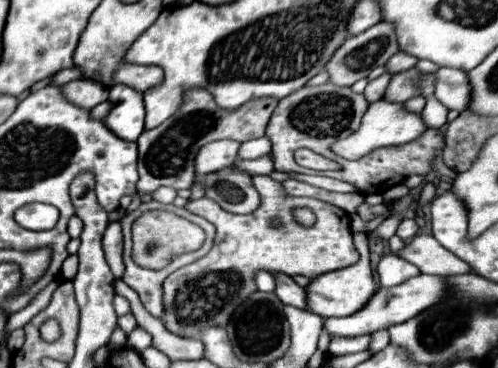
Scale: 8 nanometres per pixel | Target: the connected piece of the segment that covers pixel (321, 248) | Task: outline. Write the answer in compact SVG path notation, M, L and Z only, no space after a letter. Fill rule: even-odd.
M256 175L254 177L254 187L256 191L260 193L260 207L250 213L250 215L232 215L232 213L226 213L218 203L202 197L202 199L196 199L196 201L188 201L186 209L208 219L210 223L216 225L216 239L214 239L214 245L212 249L208 251L206 257L174 271L166 281L164 281L164 325L176 333L176 335L182 335L182 337L198 337L200 335L200 329L202 327L208 327L208 325L224 325L230 315L234 313L234 309L246 299L250 297L254 291L256 291L256 285L254 285L254 273L258 269L266 269L266 271L280 271L280 273L286 273L290 277L294 275L306 275L310 279L322 275L322 273L328 273L328 271L336 271L336 269L344 269L348 265L354 265L358 263L358 251L352 243L352 229L350 229L350 217L348 213L344 213L342 209L334 207L334 205L328 205L324 201L318 201L318 199L310 199L310 197L284 197L284 191L282 191L282 185L268 179L268 177L262 177L262 175ZM296 207L308 207L312 209L312 213L316 215L316 223L306 229L304 225L298 225L294 221L294 215L290 213L290 209L296 209ZM272 217L278 217L280 219L280 227L278 229L272 229L270 227L270 219Z

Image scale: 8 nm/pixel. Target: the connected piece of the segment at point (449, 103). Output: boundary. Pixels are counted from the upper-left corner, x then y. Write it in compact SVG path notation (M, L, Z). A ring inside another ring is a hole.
M442 67L434 71L434 75L438 75L438 81L434 81L434 97L448 109L464 111L470 95L466 73L458 69Z

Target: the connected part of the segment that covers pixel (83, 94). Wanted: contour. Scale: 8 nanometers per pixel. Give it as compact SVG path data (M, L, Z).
M86 79L70 81L70 83L62 85L60 91L62 91L62 95L64 95L66 101L70 101L74 105L80 105L82 109L92 109L98 103L102 103L102 101L108 99L108 89L104 89L98 83L86 81Z

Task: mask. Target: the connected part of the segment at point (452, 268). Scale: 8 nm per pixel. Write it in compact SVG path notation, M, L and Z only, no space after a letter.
M416 235L404 249L396 253L398 257L414 263L422 273L428 275L460 275L468 273L470 267L458 259L454 253L438 245L432 235Z

